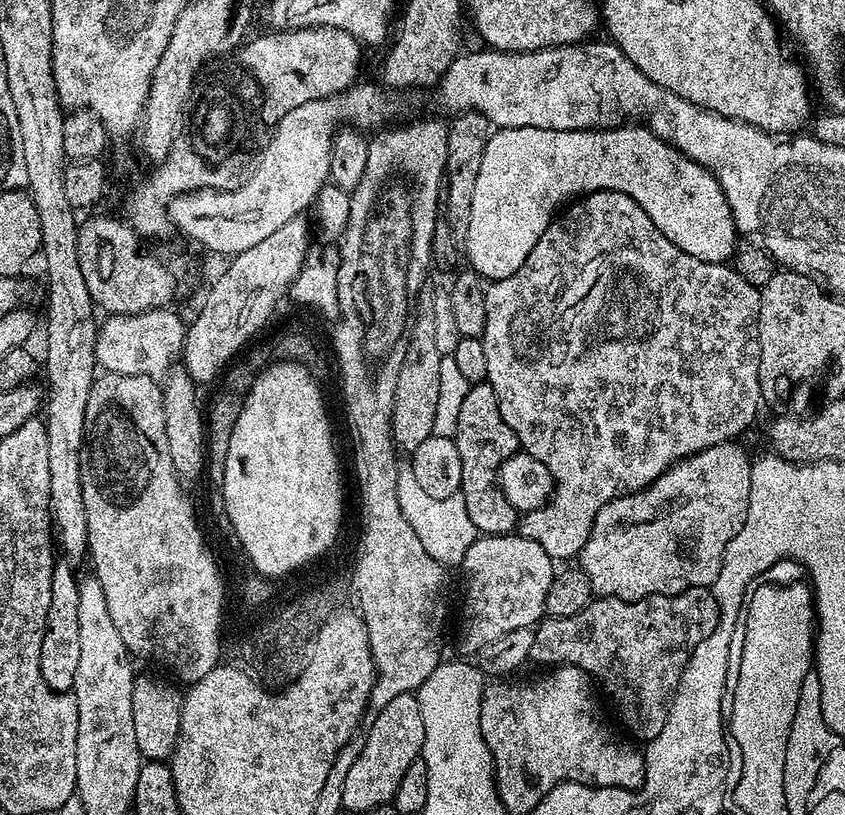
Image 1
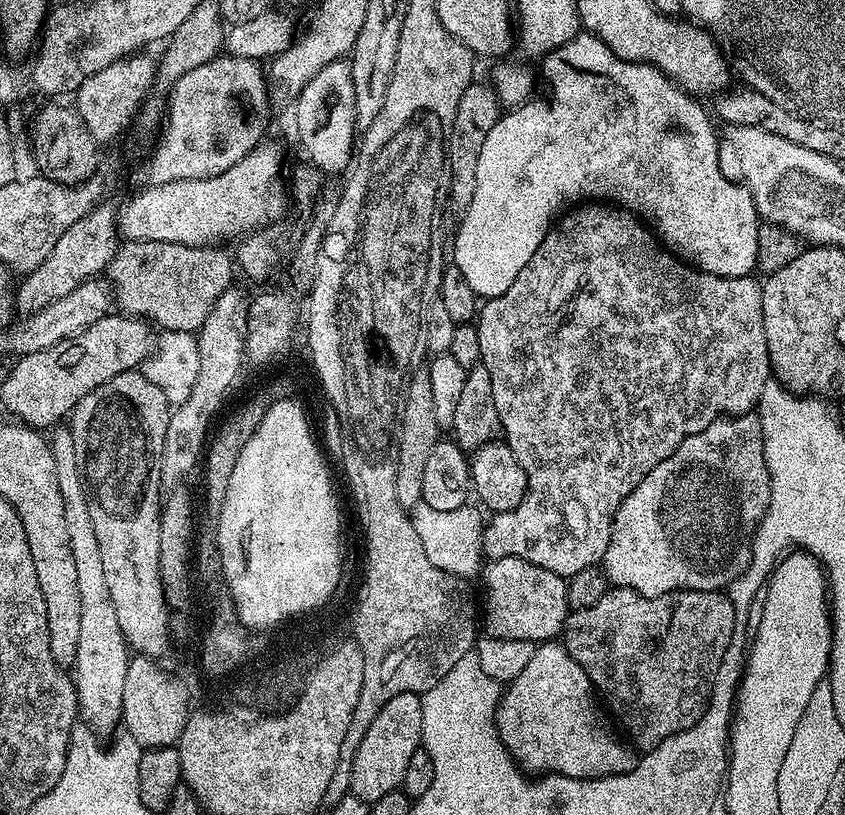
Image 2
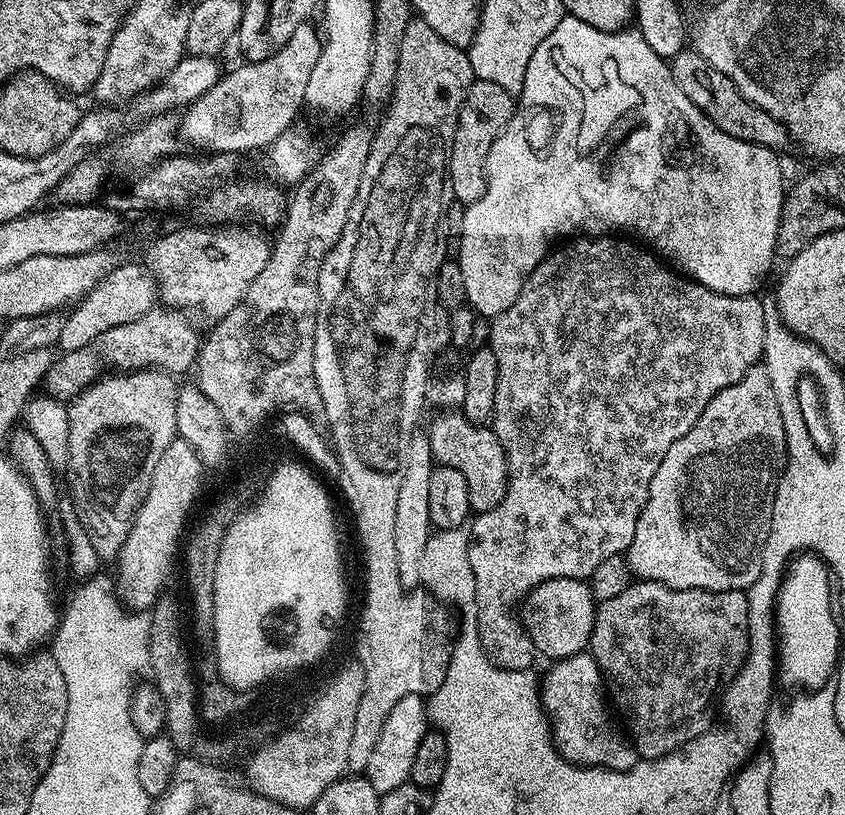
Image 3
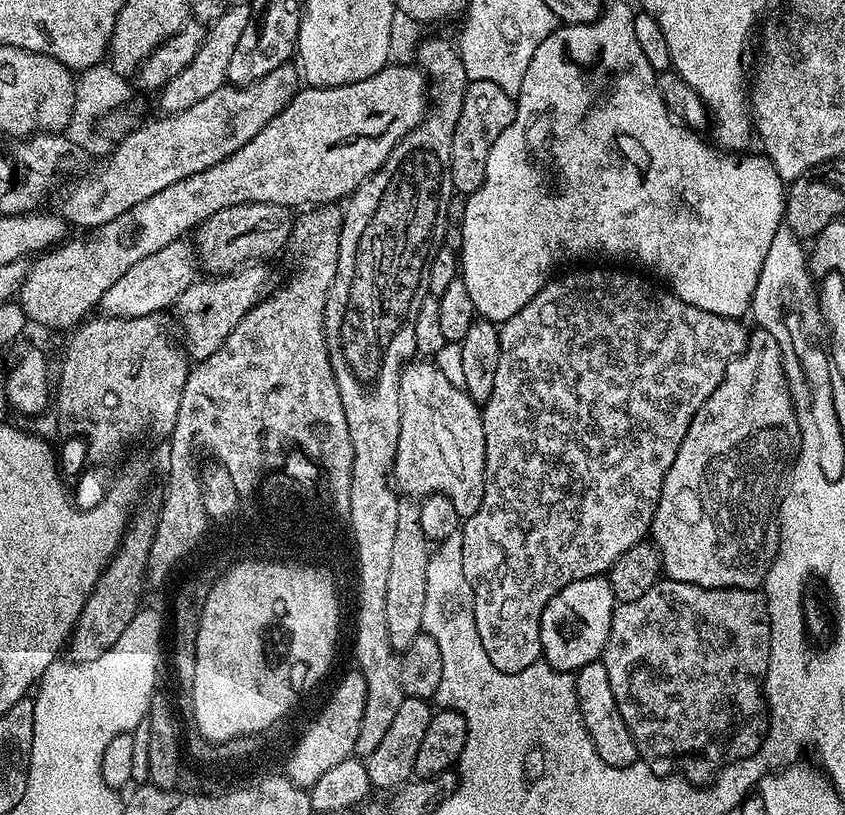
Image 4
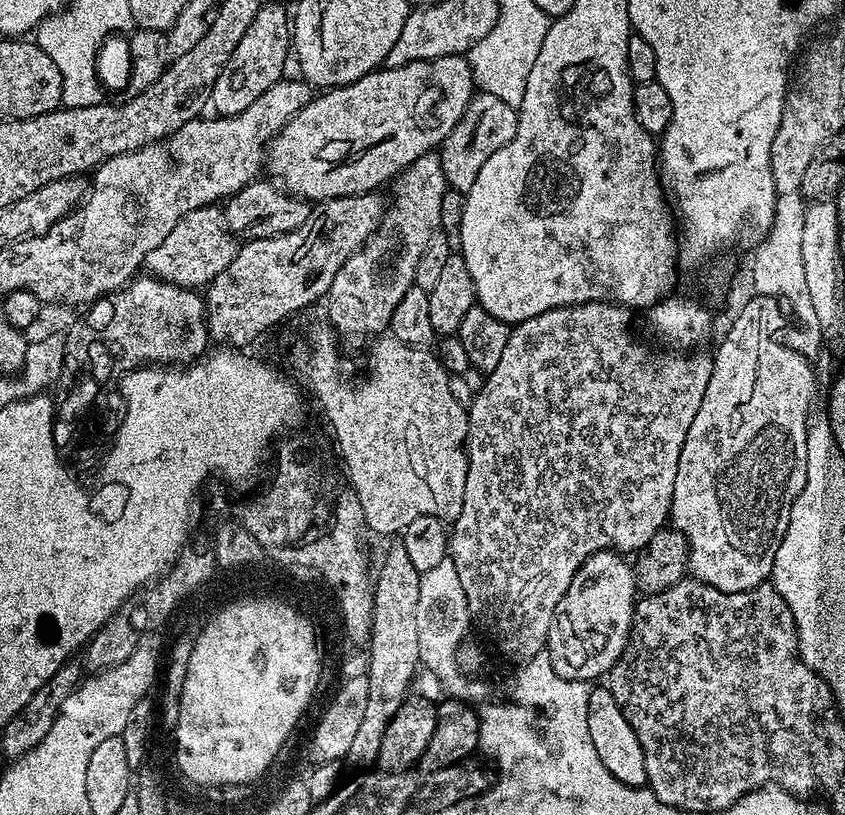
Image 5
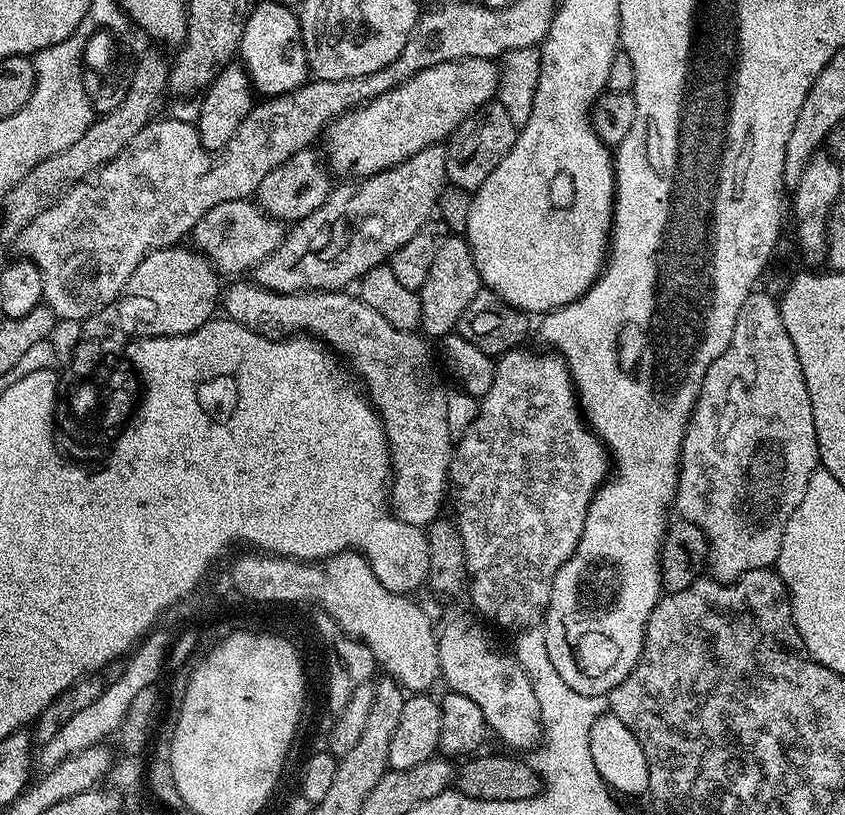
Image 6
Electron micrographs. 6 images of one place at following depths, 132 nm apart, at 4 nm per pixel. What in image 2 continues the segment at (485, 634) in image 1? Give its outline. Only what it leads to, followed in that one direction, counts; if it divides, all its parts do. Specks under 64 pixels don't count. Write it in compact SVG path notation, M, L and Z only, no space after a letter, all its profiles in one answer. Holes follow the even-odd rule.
M522 558L491 561L482 576L488 587L488 601L482 604L482 624L488 627L487 635L533 642L555 641L563 633L570 611L568 581L556 572L559 571Z

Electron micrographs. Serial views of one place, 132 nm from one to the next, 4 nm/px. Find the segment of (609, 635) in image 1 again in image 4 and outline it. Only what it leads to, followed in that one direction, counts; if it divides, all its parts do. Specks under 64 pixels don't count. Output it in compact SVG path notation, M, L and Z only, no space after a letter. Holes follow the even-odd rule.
M661 578L654 586L650 586L650 590L646 590L646 594L642 594L642 598L634 598L634 602L625 604L617 603L612 611L610 638L606 638L602 659L606 666L606 675L610 678L610 690L614 690L618 710L632 733L639 759L647 762L650 770L654 770L659 776L671 776L680 770L687 760L700 756L701 778L699 779L708 782L713 779L715 773L728 764L753 756L759 750L760 741L764 739L766 731L766 723L764 724L766 705L762 685L768 669L769 652L768 601L761 591L754 588L703 588L686 582Z

